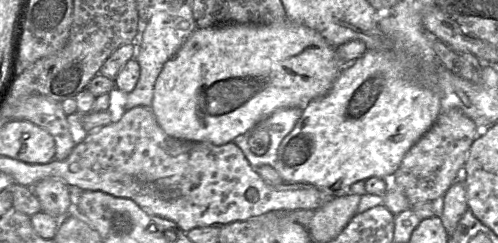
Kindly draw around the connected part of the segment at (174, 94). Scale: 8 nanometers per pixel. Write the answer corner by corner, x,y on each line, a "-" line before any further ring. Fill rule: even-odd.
288,19
270,25
225,24
209,28
197,28
179,51
165,63
155,83
151,110
160,127
173,138
224,145
233,142
238,136
250,131
262,120
280,109
293,107
303,109
312,100
326,95
346,66
347,64
338,57
336,47
330,45
319,32

